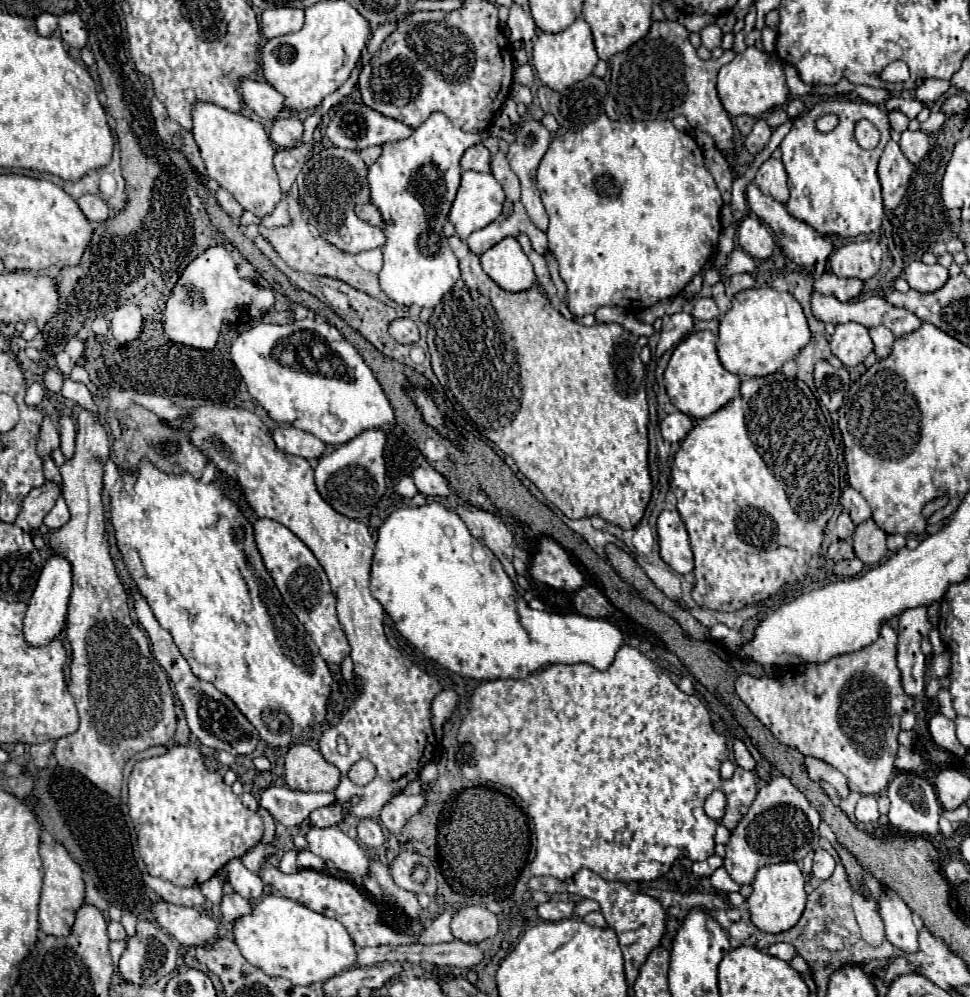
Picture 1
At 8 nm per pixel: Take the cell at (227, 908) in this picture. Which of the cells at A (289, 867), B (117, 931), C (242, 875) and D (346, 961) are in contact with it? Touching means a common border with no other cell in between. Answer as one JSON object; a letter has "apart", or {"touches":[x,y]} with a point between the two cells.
{"A":"apart","B":"apart","C":{"touches":[243,896]},"D":{"touches":[243,914]}}

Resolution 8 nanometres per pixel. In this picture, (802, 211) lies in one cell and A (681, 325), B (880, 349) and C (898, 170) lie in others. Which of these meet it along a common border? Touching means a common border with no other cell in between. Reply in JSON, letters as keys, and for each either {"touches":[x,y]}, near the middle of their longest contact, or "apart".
{"A":"apart","B":"apart","C":{"touches":[878,177]}}

